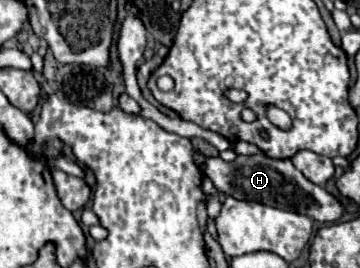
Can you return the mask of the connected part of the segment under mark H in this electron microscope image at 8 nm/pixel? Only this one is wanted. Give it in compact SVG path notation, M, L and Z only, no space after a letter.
M196 153L196 161L204 161L204 173L214 183L218 193L224 193L228 197L240 199L240 201L256 201L262 205L296 211L308 217L314 217L316 221L336 221L342 215L340 203L320 185L310 183L294 165L290 159L270 159L266 155L252 155L244 157L238 155L232 163L216 159L206 159L200 153Z

